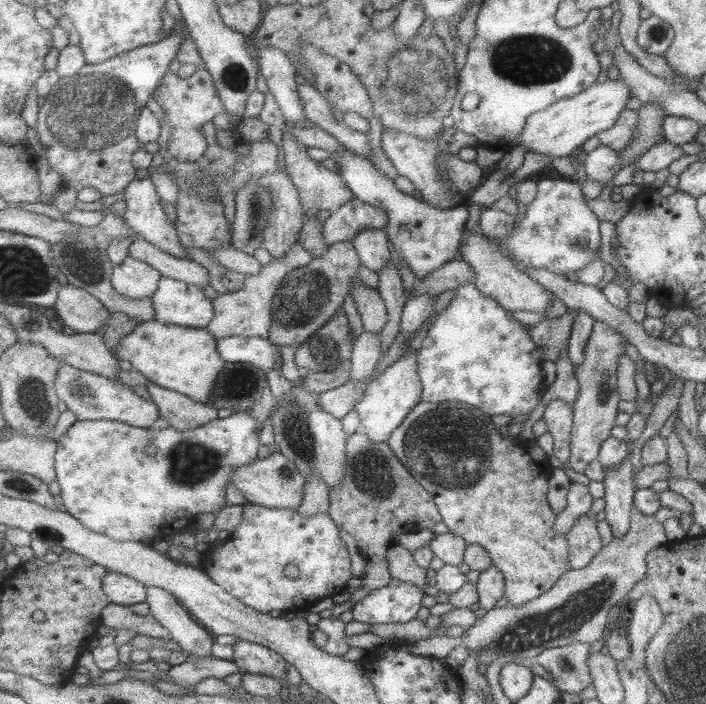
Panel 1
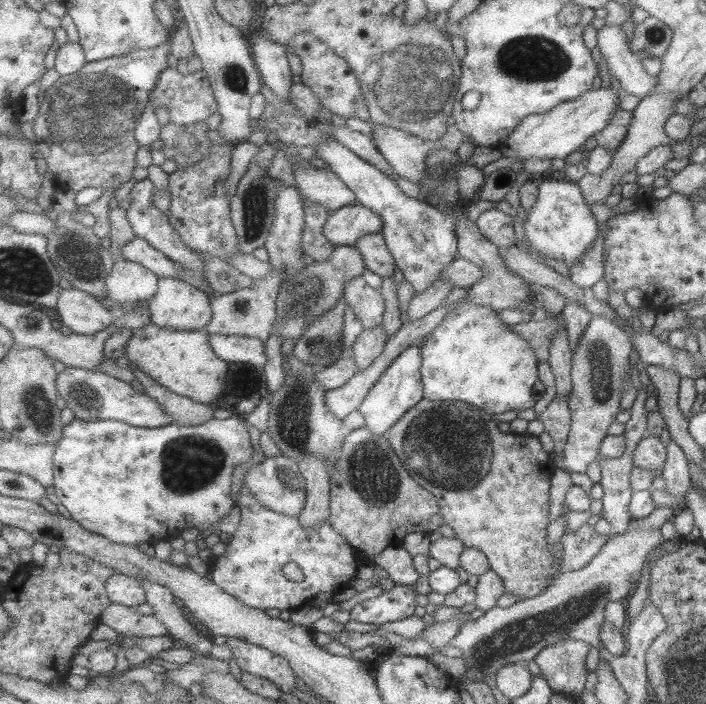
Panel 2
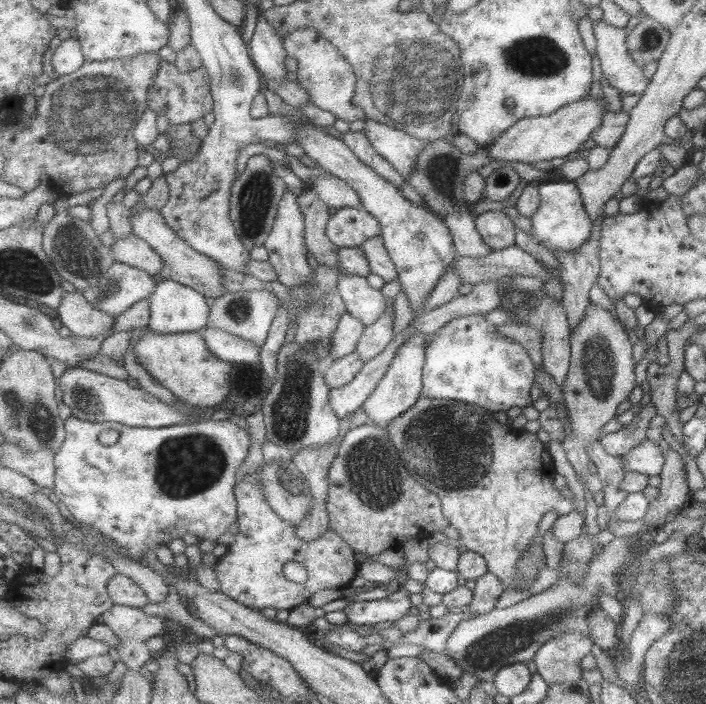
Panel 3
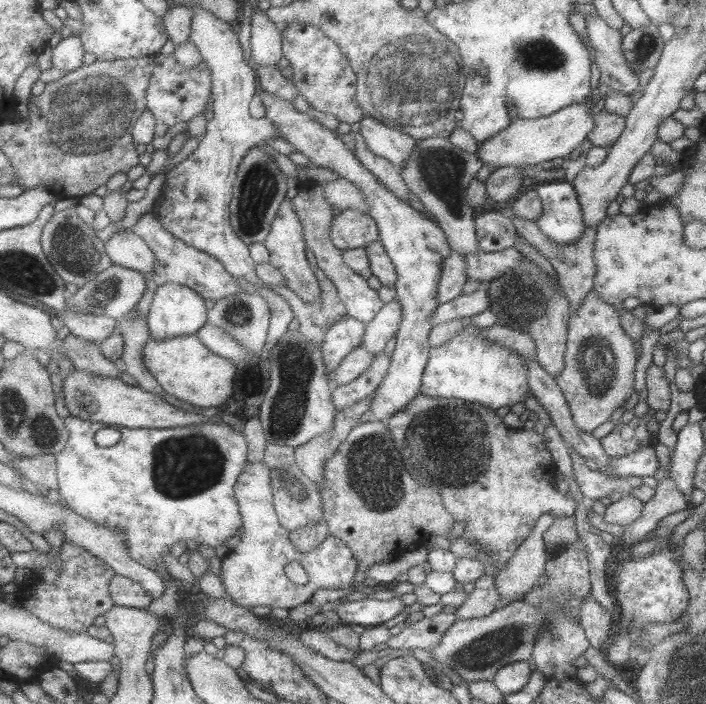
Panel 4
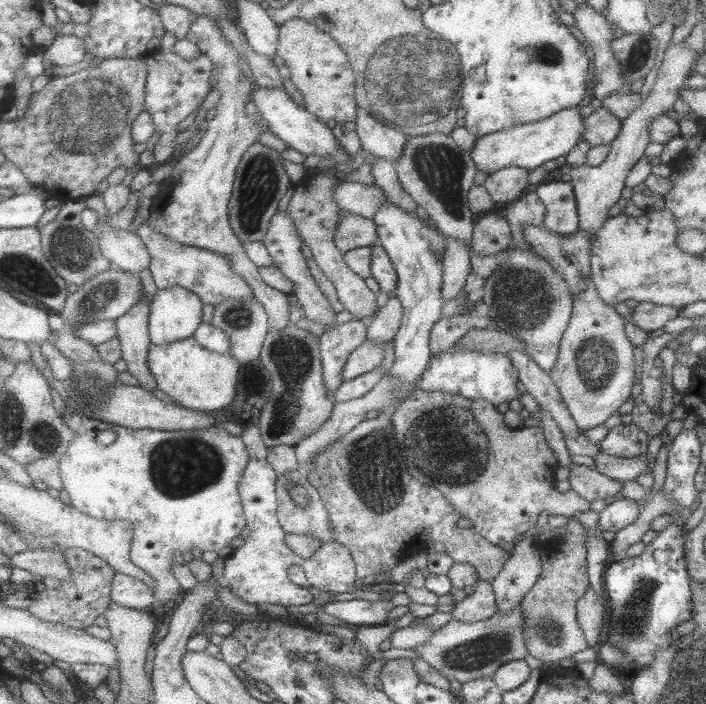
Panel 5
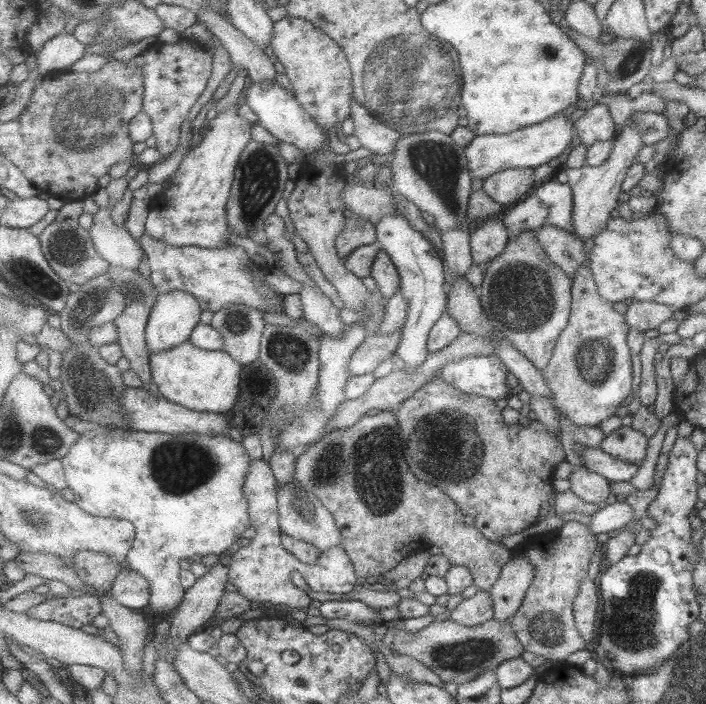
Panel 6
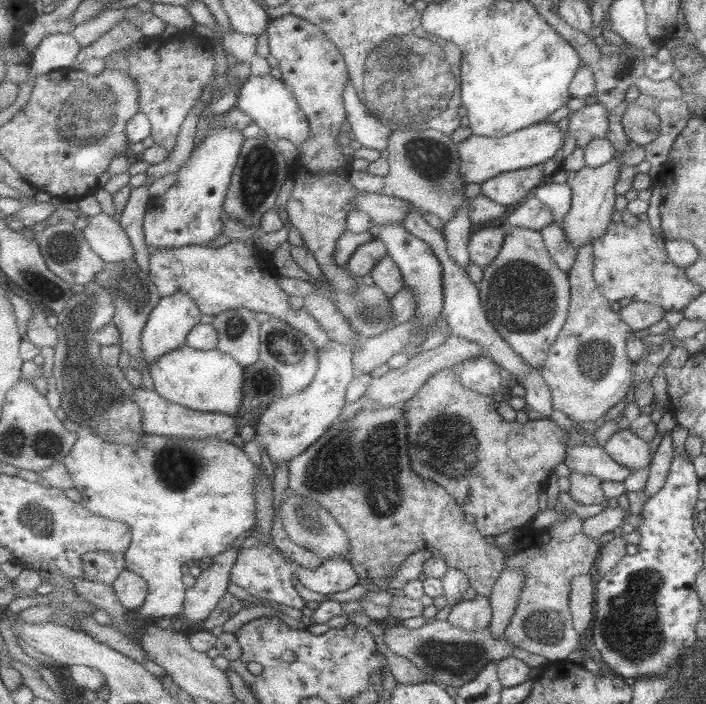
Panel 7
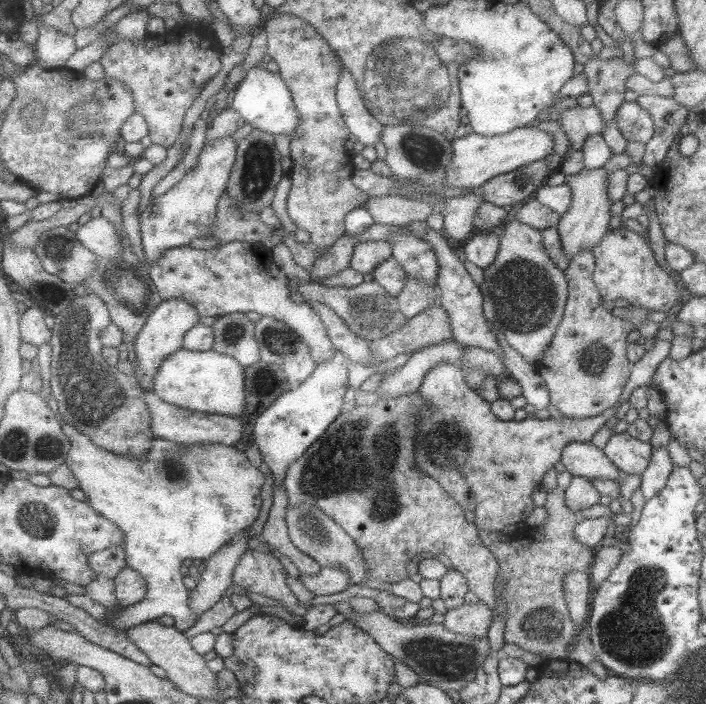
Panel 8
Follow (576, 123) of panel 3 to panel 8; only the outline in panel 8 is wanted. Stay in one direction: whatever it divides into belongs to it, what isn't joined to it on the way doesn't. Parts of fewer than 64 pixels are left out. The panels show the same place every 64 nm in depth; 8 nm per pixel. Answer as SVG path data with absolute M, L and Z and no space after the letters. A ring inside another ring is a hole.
M519 127L502 135L483 136L473 132L450 142L452 155L444 170L444 186L449 188L479 189L494 176L511 172L534 160L547 159L553 151L551 135L537 127Z

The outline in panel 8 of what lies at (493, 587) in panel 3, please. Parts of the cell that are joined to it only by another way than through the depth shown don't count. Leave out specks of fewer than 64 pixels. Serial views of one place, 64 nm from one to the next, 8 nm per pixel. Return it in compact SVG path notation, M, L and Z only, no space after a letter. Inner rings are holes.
M481 601L471 605L463 603L457 608L446 609L442 622L451 632L471 638L486 636L491 623L491 610Z

